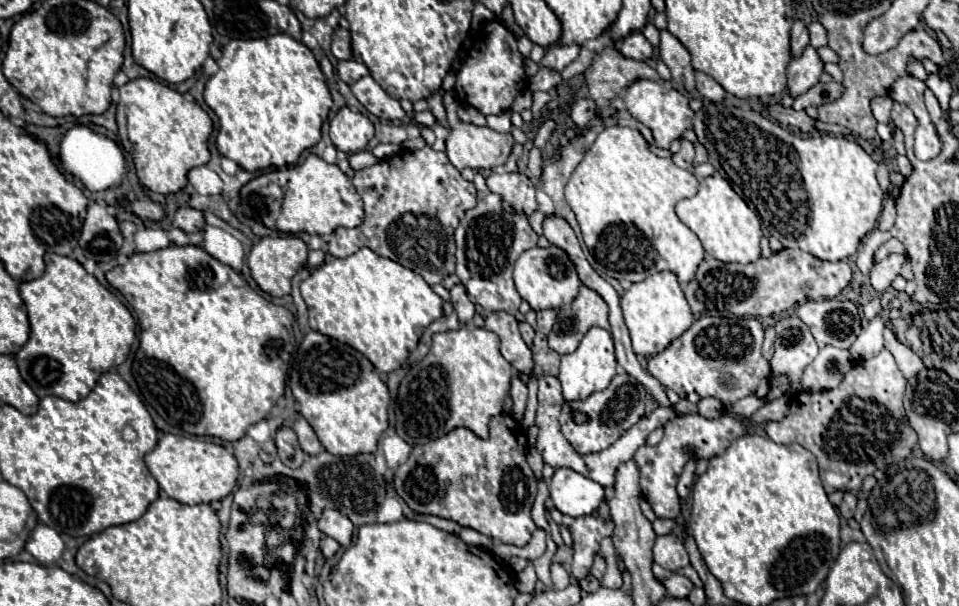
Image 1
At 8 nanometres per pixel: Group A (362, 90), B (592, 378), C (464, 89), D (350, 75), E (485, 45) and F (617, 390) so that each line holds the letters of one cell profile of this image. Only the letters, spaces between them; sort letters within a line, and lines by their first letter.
A
B
C E
D
F

